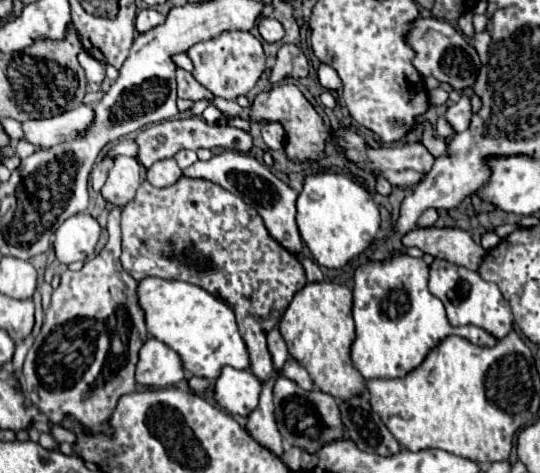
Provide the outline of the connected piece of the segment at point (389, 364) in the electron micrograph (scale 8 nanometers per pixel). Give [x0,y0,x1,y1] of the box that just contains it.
[352,255,494,379]

